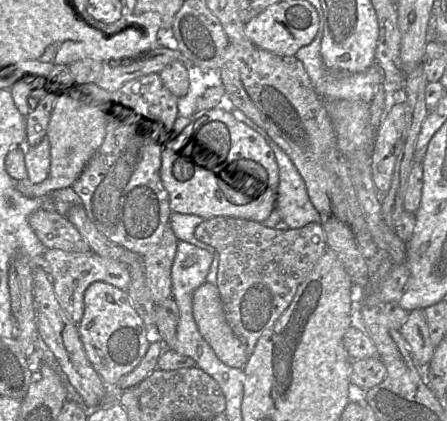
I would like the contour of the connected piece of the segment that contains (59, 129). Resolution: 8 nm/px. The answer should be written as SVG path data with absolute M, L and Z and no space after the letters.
M95 82L75 84L54 110L47 137L51 146L51 166L47 179L40 184L18 181L16 188L28 197L44 197L50 193L72 188L84 169L102 146L107 135L108 109L111 92Z

